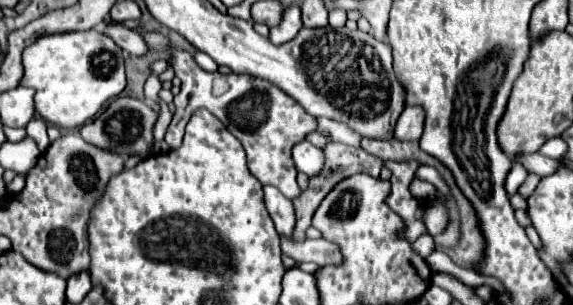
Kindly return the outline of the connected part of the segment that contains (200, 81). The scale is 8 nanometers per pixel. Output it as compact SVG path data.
M142 31L140 33L144 43L154 51L168 51L168 59L172 61L176 77L182 81L180 93L174 97L174 117L166 131L166 143L172 149L178 149L184 137L184 127L190 119L190 115L198 107L206 107L212 115L222 117L222 123L226 129L240 139L240 143L246 149L248 155L248 169L262 185L274 185L278 187L288 199L298 197L302 189L296 183L296 167L292 161L292 147L298 141L304 141L308 133L318 129L318 121L308 115L298 101L294 101L290 95L282 93L276 85L270 85L270 81L264 81L260 77L252 77L256 83L246 83L246 75L222 75L222 73L208 73L200 69L194 61L194 57L188 51L182 49L170 49L170 43L164 35Z

